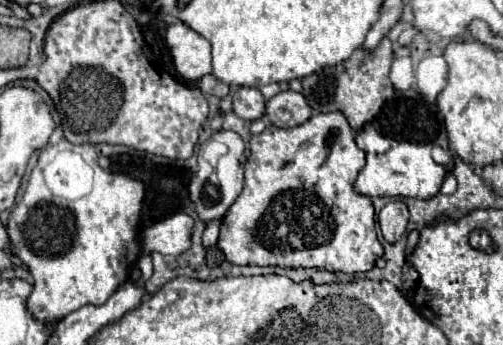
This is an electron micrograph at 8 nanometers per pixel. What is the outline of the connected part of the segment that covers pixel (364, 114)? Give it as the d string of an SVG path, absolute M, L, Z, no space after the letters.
M383 38L375 50L357 48L353 56L341 64L321 68L321 72L315 72L311 76L305 76L303 82L303 96L307 98L309 106L315 112L341 112L349 120L349 126L359 132L363 124L367 124L383 106L385 100L389 100L395 92L389 70L393 64L393 42L389 38Z

